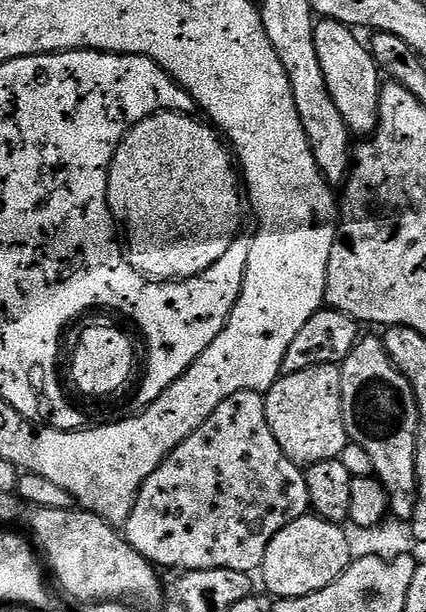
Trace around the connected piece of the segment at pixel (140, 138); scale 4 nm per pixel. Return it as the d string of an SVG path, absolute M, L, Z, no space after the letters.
M156 112L134 125L114 154L112 165L108 167L108 205L112 219L122 233L122 244L130 266L150 280L194 278L204 270L210 270L210 266L230 250L230 242L241 235L242 184L233 157L225 141L219 138L203 119L196 116Z

